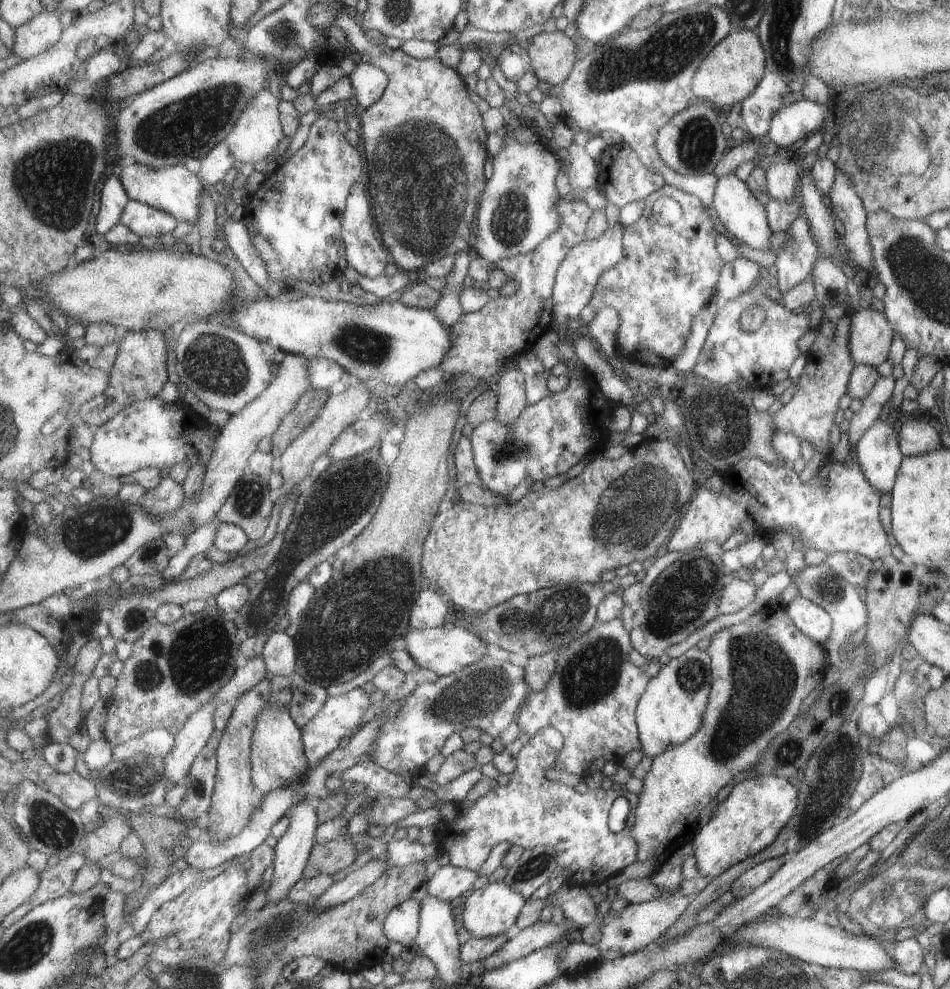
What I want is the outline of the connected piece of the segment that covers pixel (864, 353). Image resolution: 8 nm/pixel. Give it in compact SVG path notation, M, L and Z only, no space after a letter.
M861 306L851 316L849 330L849 350L855 366L879 366L889 358L891 342L895 332L887 322L883 312L869 310L869 306Z

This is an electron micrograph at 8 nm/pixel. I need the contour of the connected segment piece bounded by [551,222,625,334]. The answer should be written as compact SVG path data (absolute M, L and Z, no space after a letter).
M613 226L609 228L601 240L593 240L593 242L581 242L579 246L575 246L567 258L563 260L559 274L557 274L557 284L555 284L555 292L553 292L553 330L567 334L567 326L571 320L581 318L581 314L585 312L585 308L591 304L593 296L595 296L595 288L599 278L603 276L603 272L611 270L615 264L619 264L625 258L625 228L621 226Z

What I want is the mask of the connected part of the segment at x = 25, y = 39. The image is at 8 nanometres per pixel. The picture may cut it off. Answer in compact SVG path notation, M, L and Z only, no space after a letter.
M41 12L37 18L17 28L17 38L11 50L21 60L29 60L51 50L51 46L55 46L63 38L63 34L65 28L61 28L59 14Z

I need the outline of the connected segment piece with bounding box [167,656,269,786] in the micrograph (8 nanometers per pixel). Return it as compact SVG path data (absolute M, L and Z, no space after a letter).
M257 656L257 658L251 658L251 660L241 660L241 664L239 664L235 676L215 694L215 698L213 698L211 702L207 702L199 712L195 712L195 714L189 718L189 722L183 726L183 730L179 730L179 732L175 734L177 744L175 744L175 748L171 750L171 754L167 756L167 776L171 778L171 782L173 782L175 786L187 778L187 774L189 774L189 770L193 768L197 756L203 752L203 746L207 746L209 740L211 740L211 736L217 732L217 728L215 728L215 712L217 712L223 704L239 702L247 692L251 692L257 684L261 684L261 682L267 680L267 678L269 678L269 670L267 670L267 666L265 666L263 656Z

